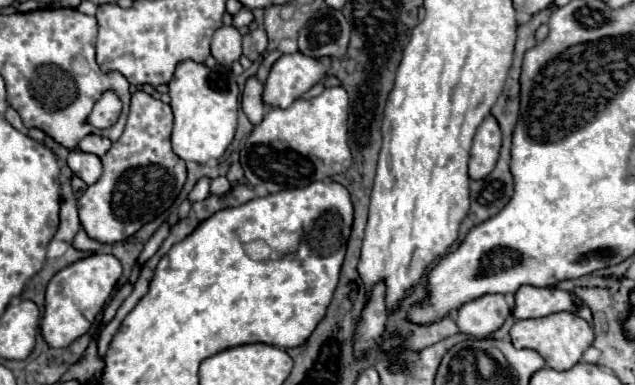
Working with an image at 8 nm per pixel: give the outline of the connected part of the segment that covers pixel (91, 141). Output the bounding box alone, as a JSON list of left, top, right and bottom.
[80,135,110,157]

